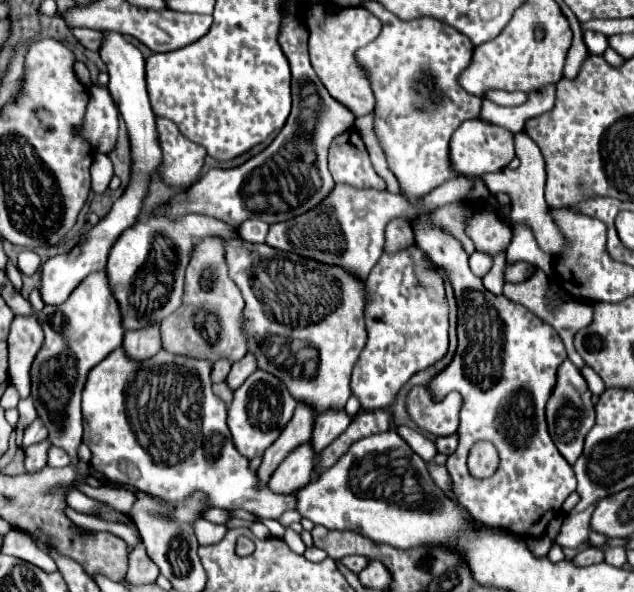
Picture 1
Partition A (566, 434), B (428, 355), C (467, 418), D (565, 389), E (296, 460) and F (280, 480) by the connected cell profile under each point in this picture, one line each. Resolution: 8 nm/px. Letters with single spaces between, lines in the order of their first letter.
A D
B
C
E F

